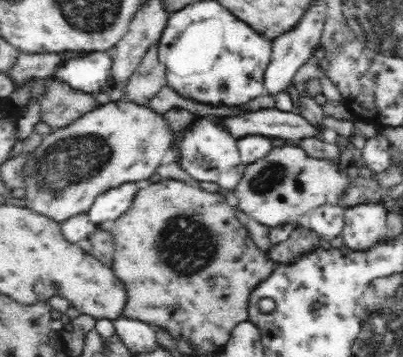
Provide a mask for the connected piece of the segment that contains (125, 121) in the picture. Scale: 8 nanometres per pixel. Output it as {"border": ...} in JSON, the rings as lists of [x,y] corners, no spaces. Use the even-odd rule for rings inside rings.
{"border":[[[109,101],[96,107],[70,125],[43,135],[40,145],[25,156],[21,169],[24,205],[56,224],[87,214],[97,197],[109,189],[154,179],[162,157],[170,150],[171,137],[167,120],[148,105]]]}

